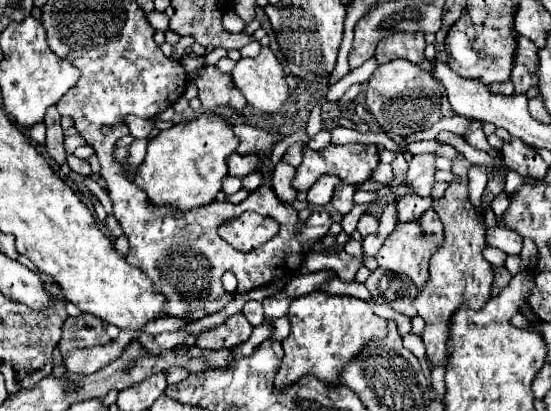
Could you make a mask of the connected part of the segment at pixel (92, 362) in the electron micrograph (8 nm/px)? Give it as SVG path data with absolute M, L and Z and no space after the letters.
M122 331L118 339L108 343L108 347L86 347L86 351L70 351L64 359L64 365L70 373L82 373L82 375L96 373L104 365L118 359L124 347L128 347L128 343L134 341L136 337L138 337L136 331Z

